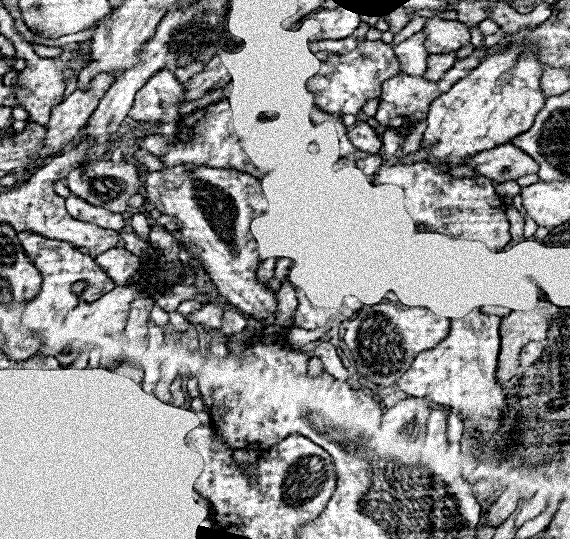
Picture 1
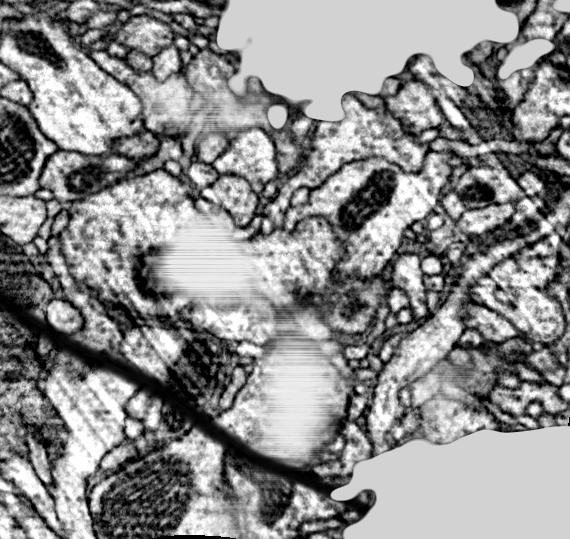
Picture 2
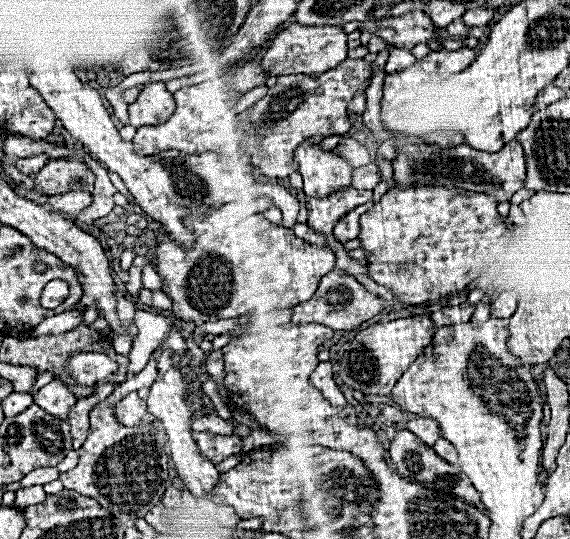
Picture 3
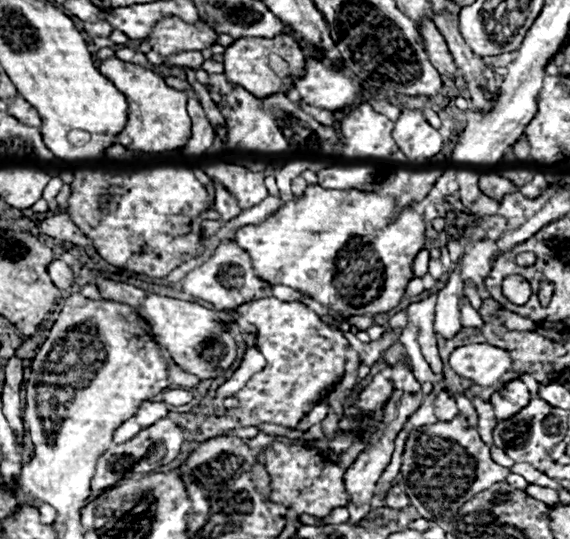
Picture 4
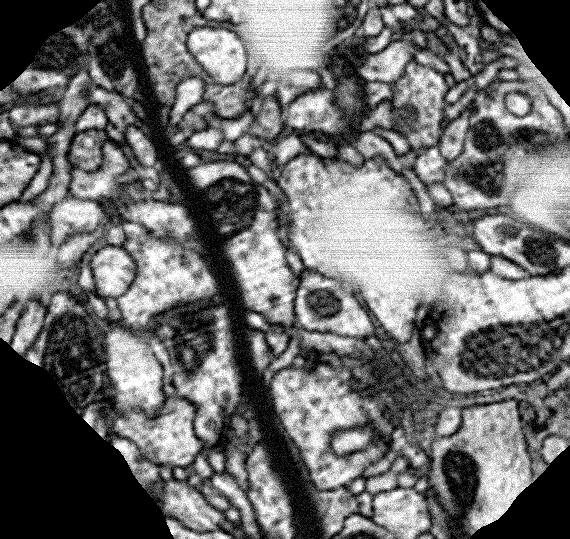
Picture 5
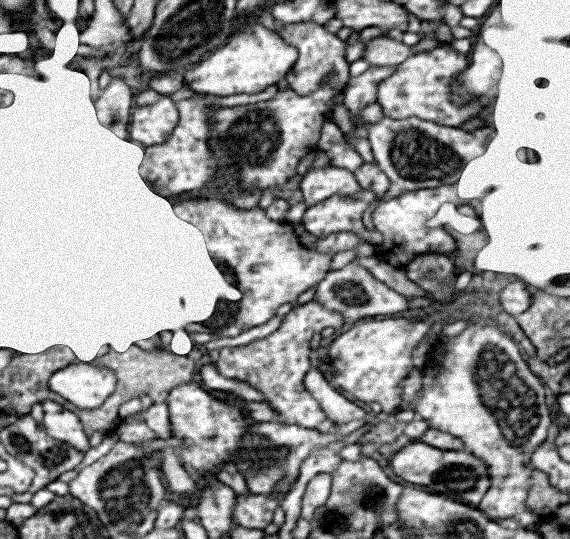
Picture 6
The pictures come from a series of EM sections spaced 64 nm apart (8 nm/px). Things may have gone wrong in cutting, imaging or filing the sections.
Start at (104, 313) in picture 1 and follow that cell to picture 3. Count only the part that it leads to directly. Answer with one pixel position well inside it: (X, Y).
(57, 325)

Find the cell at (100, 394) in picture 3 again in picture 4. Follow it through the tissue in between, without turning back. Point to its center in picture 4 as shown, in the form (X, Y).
(486, 423)

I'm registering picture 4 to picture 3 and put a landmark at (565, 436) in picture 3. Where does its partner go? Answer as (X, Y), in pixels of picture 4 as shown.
(6, 417)

